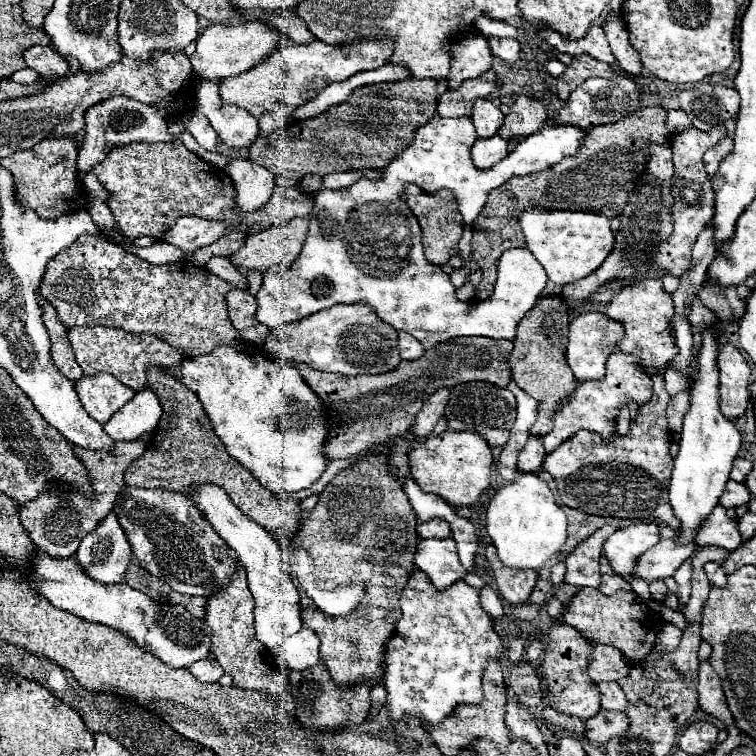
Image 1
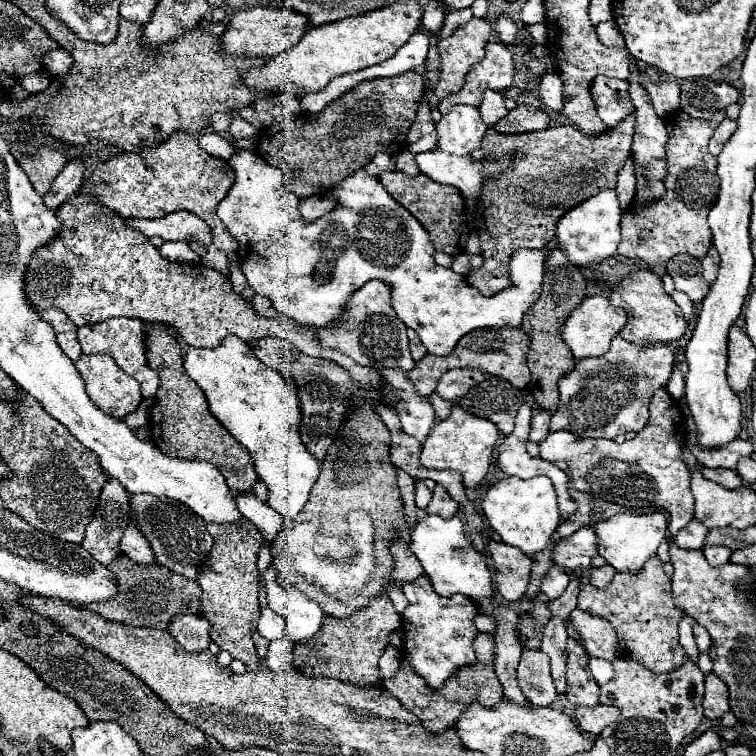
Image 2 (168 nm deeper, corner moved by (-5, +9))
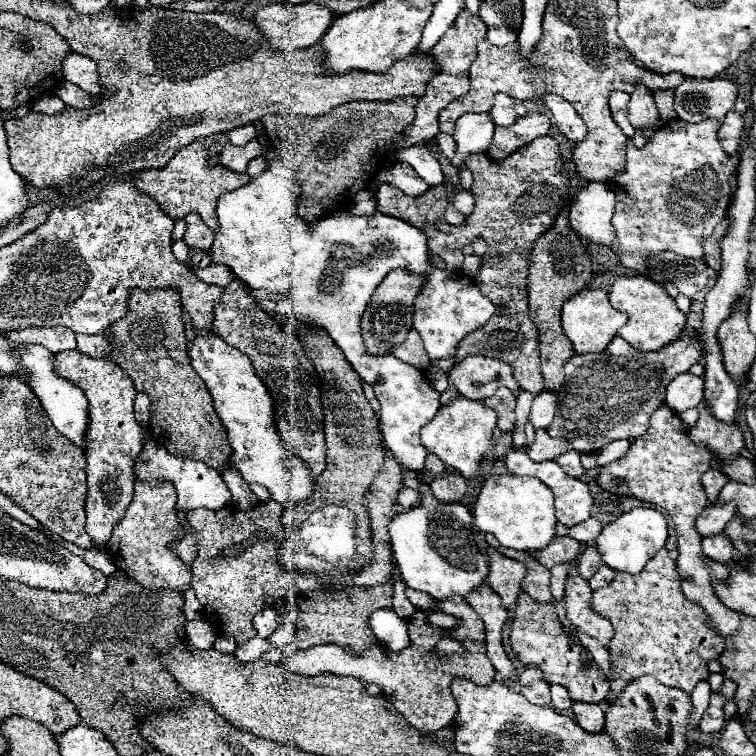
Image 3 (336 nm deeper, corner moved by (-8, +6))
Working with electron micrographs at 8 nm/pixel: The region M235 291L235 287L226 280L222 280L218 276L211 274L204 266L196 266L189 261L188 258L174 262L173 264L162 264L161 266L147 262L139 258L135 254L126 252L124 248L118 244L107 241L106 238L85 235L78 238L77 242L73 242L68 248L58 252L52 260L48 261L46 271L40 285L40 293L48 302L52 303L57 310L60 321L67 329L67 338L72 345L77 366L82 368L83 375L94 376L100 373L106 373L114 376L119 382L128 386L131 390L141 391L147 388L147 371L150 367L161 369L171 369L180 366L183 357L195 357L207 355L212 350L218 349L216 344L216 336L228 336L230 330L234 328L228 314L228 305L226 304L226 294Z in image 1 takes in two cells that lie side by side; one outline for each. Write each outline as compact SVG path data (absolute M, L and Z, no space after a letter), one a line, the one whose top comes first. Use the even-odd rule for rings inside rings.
M89 235L78 238L77 242L48 261L40 285L40 293L52 303L66 329L107 326L121 328L131 334L157 335L183 357L210 354L212 350L218 349L216 336L222 338L230 334L234 328L226 304L226 294L230 291L235 291L230 282L211 274L204 266L192 264L188 258L155 266L106 238Z
M107 326L74 327L67 329L67 338L72 345L77 366L82 368L83 375L110 374L135 391L147 388L148 368L157 367L166 370L175 366L179 367L183 359L182 354L174 350L168 342L159 339L157 335L131 334L128 331L121 330L121 328L109 328Z

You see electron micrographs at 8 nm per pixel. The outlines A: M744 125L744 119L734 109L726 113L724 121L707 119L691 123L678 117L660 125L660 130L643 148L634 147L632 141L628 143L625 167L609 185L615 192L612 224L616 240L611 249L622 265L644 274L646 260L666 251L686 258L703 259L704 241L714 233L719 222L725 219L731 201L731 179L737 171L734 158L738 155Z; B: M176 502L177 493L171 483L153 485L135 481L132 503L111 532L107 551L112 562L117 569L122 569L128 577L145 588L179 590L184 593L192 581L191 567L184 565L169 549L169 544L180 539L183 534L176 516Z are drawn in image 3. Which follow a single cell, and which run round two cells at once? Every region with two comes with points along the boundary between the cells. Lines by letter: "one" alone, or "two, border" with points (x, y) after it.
A: two, border (721, 121), (716, 135), (723, 151), (733, 158)
B: one

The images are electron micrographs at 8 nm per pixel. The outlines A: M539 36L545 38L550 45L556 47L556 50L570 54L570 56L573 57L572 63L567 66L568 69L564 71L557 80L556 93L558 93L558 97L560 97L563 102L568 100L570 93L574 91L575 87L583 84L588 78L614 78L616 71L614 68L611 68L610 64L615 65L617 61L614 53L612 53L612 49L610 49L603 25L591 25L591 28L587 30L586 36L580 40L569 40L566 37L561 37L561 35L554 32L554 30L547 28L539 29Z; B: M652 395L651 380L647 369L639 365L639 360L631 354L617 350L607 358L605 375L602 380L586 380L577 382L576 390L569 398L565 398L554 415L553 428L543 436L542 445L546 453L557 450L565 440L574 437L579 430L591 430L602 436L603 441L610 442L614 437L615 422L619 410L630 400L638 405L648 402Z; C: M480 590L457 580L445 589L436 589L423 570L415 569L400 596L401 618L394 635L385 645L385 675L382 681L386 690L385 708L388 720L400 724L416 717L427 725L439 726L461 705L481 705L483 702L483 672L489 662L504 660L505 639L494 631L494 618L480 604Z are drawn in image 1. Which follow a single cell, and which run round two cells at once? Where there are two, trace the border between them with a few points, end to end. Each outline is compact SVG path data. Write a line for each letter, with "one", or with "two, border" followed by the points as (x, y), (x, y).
A: two, border (572, 56), (585, 52), (595, 59), (603, 60), (609, 64)
B: one
C: one

